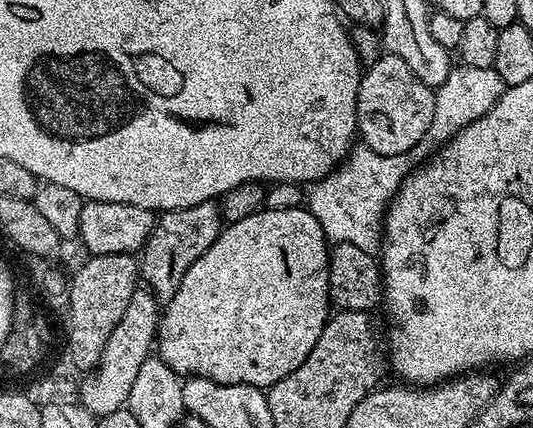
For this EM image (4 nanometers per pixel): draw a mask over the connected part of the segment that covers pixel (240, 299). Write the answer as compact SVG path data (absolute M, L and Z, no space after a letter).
M301 205L283 210L263 208L252 216L244 216L244 220L229 223L212 244L212 248L208 248L208 252L204 252L204 256L200 256L196 264L188 268L188 272L184 272L184 280L180 280L180 288L176 288L176 296L172 296L172 300L165 303L158 323L157 357L161 358L164 364L179 376L211 378L212 381L220 384L244 384L259 388L276 385L280 380L284 380L284 376L288 376L288 372L296 372L296 368L304 364L304 356L308 356L316 340L320 340L320 332L326 326L326 320L332 313L330 285L328 284L329 267L330 250L326 233L324 228L320 228L316 216L312 216L308 208L303 208Z

